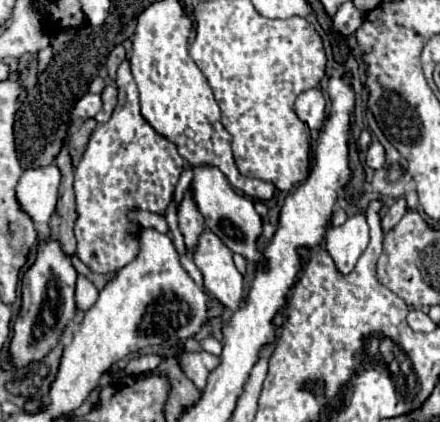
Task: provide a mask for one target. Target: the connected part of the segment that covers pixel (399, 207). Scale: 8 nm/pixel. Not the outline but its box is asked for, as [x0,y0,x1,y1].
[381,199,407,233]

